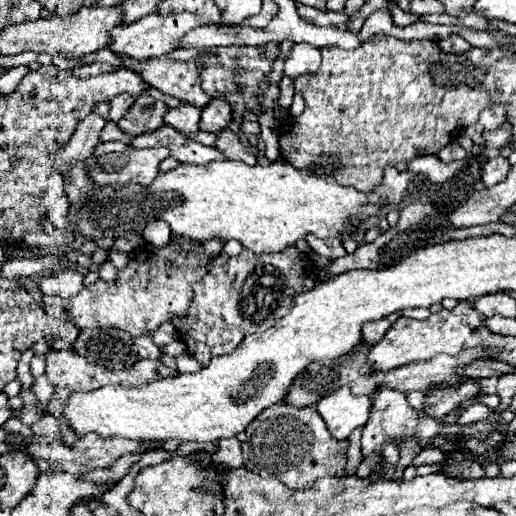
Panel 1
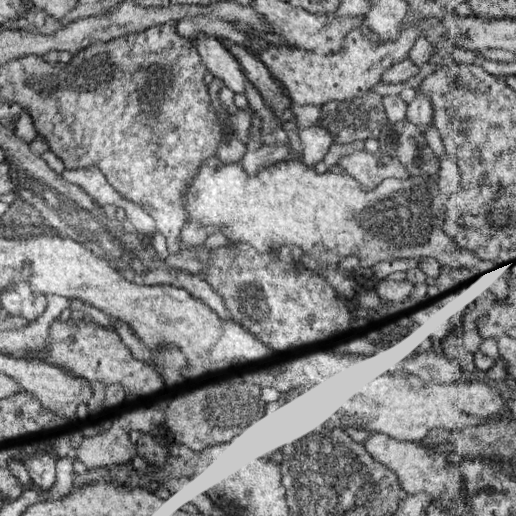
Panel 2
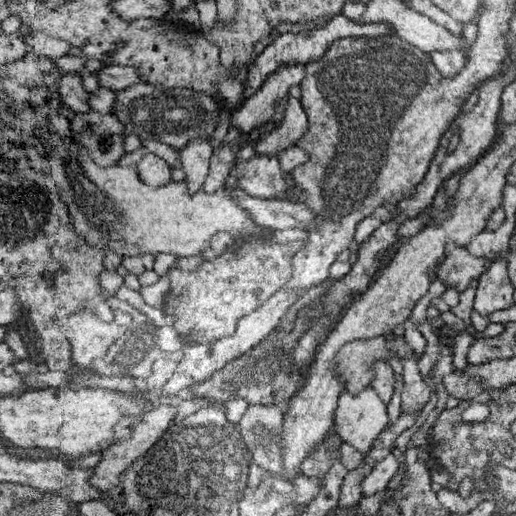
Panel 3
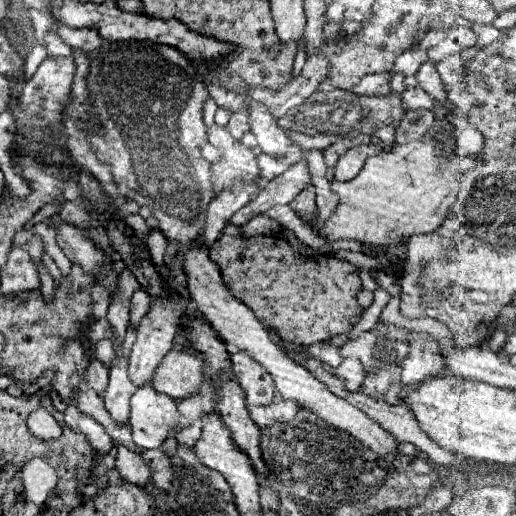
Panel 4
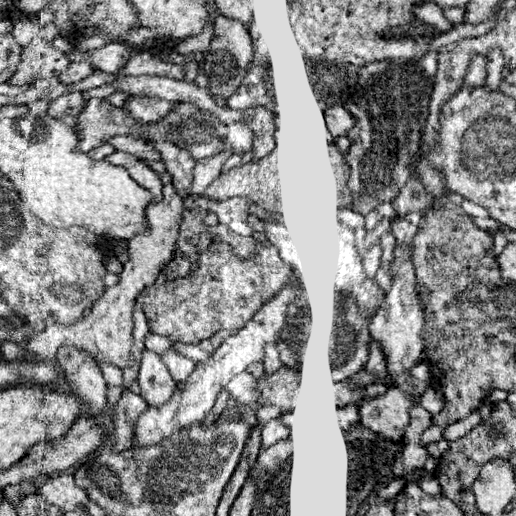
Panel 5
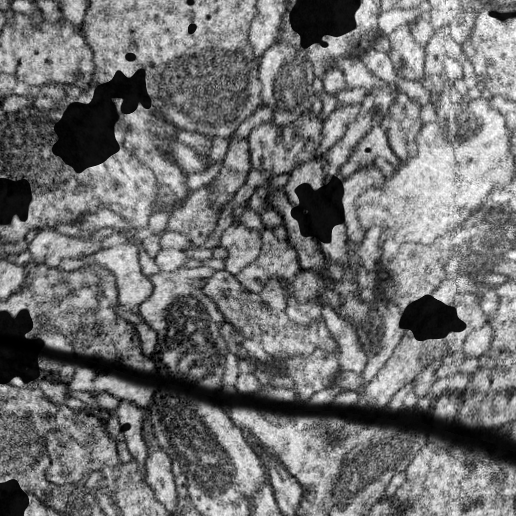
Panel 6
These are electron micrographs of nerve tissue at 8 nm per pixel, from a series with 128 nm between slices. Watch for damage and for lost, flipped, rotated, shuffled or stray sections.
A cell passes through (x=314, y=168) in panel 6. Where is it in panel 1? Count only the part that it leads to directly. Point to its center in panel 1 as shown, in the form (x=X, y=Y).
(x=304, y=60)

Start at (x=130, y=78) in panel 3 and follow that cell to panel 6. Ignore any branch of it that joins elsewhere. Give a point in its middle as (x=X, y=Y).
(x=332, y=130)

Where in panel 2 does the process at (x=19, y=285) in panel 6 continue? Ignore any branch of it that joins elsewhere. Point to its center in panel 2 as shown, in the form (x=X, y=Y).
(x=19, y=299)

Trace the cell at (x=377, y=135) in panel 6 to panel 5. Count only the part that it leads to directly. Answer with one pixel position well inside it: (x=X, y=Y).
(x=141, y=149)

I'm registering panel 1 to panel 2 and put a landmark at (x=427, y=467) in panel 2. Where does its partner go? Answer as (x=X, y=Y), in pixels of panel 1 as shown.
(x=85, y=470)

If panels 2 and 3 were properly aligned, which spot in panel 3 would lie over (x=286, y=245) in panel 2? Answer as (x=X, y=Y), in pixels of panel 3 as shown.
(x=222, y=245)

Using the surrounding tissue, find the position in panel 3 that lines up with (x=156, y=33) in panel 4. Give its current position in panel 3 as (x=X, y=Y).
(x=354, y=30)

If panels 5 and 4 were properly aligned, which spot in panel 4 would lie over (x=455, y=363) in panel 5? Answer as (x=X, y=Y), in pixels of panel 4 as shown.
(x=80, y=366)

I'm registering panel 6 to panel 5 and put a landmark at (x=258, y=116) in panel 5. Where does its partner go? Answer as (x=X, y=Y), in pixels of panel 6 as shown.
(x=250, y=128)

